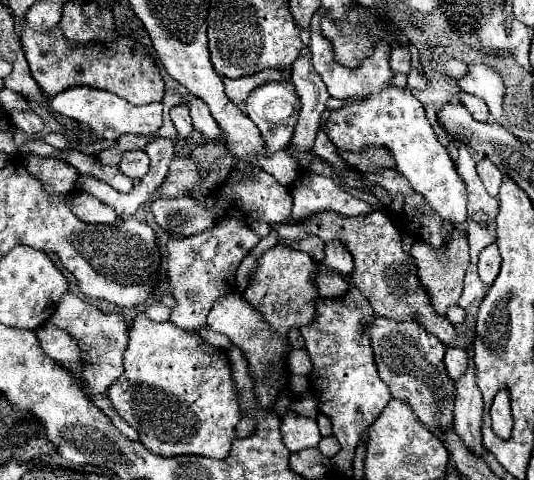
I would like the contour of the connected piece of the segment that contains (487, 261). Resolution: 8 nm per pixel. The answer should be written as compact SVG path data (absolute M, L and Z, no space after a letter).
M491 243L479 253L479 277L481 277L481 281L491 285L495 281L495 277L499 275L499 267L501 267L499 247L497 247L497 243Z

